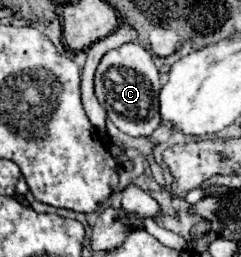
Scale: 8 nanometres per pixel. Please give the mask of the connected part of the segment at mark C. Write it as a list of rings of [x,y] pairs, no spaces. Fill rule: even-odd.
[[[128,42],[116,50],[110,50],[96,70],[96,98],[108,112],[114,126],[134,138],[150,136],[160,126],[160,102],[158,94],[162,88],[160,72],[152,60],[152,54],[136,44]]]

